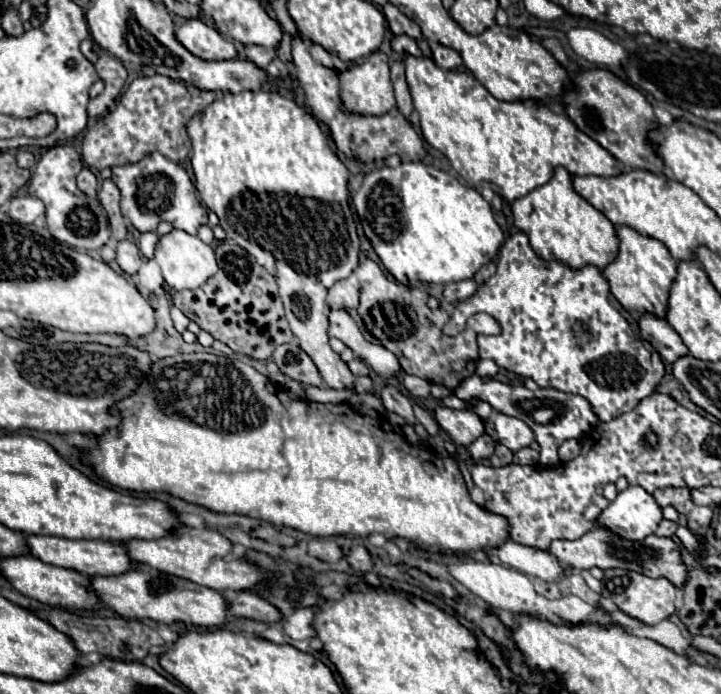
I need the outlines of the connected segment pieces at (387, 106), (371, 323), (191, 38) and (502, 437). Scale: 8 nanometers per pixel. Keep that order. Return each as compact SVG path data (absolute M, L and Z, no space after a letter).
M374 51L364 61L354 65L352 69L346 69L340 73L340 91L342 91L342 103L346 111L358 111L360 115L384 115L386 111L396 107L394 89L390 81L390 65L388 55L384 51Z
M366 259L350 273L350 277L338 281L328 291L326 301L330 307L346 309L348 313L352 313L352 317L358 319L364 331L374 335L388 351L392 351L400 359L400 367L408 375L416 375L430 383L454 389L462 379L474 375L476 371L476 333L470 329L470 333L460 333L456 337L444 335L442 327L448 321L448 313L444 313L442 309L432 311L426 305L428 297L430 295L426 291L410 289L390 281L374 261Z
M188 19L174 31L174 35L198 59L226 61L238 57L234 43L226 41L214 27L206 25L200 19Z
M504 413L496 415L494 429L496 429L498 441L506 445L510 451L520 451L524 447L530 447L536 441L534 431L524 421L504 415Z

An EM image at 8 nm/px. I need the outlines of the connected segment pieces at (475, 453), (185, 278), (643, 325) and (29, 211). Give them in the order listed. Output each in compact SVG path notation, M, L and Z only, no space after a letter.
M484 433L468 449L470 449L474 461L486 461L494 455L494 447L496 447L496 441L488 433Z
M172 229L170 233L166 233L166 235L162 235L158 239L156 251L154 251L154 259L162 269L164 281L176 291L202 287L202 283L206 283L206 279L210 275L214 275L214 271L218 269L212 247L206 245L204 241L200 241L198 235L190 235L190 233L180 231L180 229Z
M642 313L638 317L638 327L640 327L642 339L648 341L668 363L678 359L678 355L688 353L682 339L678 339L678 335L670 331L670 325L666 323L666 319L656 317L652 313Z
M30 195L14 197L10 203L8 215L18 223L34 223L38 217L44 215L44 203Z

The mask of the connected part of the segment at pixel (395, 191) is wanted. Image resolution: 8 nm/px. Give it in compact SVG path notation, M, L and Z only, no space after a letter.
M406 161L400 167L372 169L364 175L362 187L352 195L352 203L382 265L396 281L404 285L410 285L412 281L444 285L450 281L472 279L482 265L496 259L504 241L504 233L494 221L490 205L476 189L420 161Z

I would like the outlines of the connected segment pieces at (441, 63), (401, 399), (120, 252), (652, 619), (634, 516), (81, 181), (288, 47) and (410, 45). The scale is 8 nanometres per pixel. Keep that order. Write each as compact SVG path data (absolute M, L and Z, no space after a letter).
M436 45L432 49L432 57L438 63L438 67L442 69L458 69L462 65L462 57L458 55L458 51L444 47L444 45Z
M386 383L386 385L382 387L382 391L380 391L380 399L382 399L382 405L384 405L390 413L396 413L396 415L404 417L406 423L410 423L410 425L416 423L410 397L406 397L396 385Z
M120 241L116 249L116 263L122 267L124 273L136 275L142 265L142 253L134 241Z
M608 569L608 571L604 571L604 577L602 577L602 597L614 601L614 605L620 611L624 611L626 615L630 615L646 625L656 625L674 613L676 587L668 579L650 579L636 571Z
M626 487L598 515L596 525L606 527L622 539L642 541L652 535L662 519L662 509L642 487Z
M84 167L78 175L78 189L88 197L96 197L96 193L98 193L98 179L88 167Z
M284 31L284 33L282 33L282 41L280 41L278 49L276 49L278 59L284 61L284 63L290 63L290 61L292 61L292 39L294 39L294 37Z
M394 35L392 37L392 51L396 53L412 53L412 55L420 55L420 49L416 45L416 41L408 35Z

